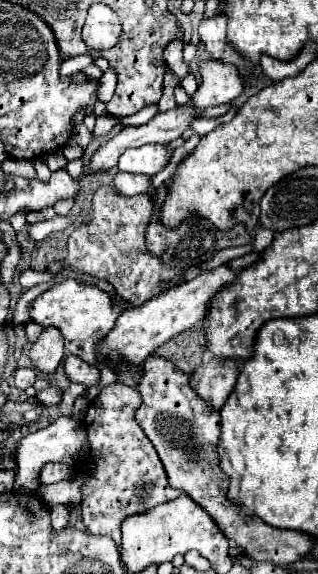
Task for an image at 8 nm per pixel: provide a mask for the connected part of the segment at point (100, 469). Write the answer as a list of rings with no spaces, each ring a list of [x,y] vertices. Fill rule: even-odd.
[[[109,384],[101,390],[101,394],[89,404],[87,414],[83,418],[83,424],[87,428],[87,438],[89,438],[89,462],[81,462],[79,466],[85,468],[85,482],[81,486],[83,500],[81,500],[81,518],[85,528],[91,534],[103,534],[109,536],[117,542],[121,542],[121,522],[123,518],[143,514],[145,510],[151,510],[153,506],[171,502],[179,498],[183,492],[175,490],[169,486],[169,480],[165,478],[165,468],[161,466],[161,460],[157,458],[157,452],[153,450],[153,444],[149,438],[143,434],[141,426],[135,422],[135,408],[141,404],[141,396],[133,386],[125,384]]]

